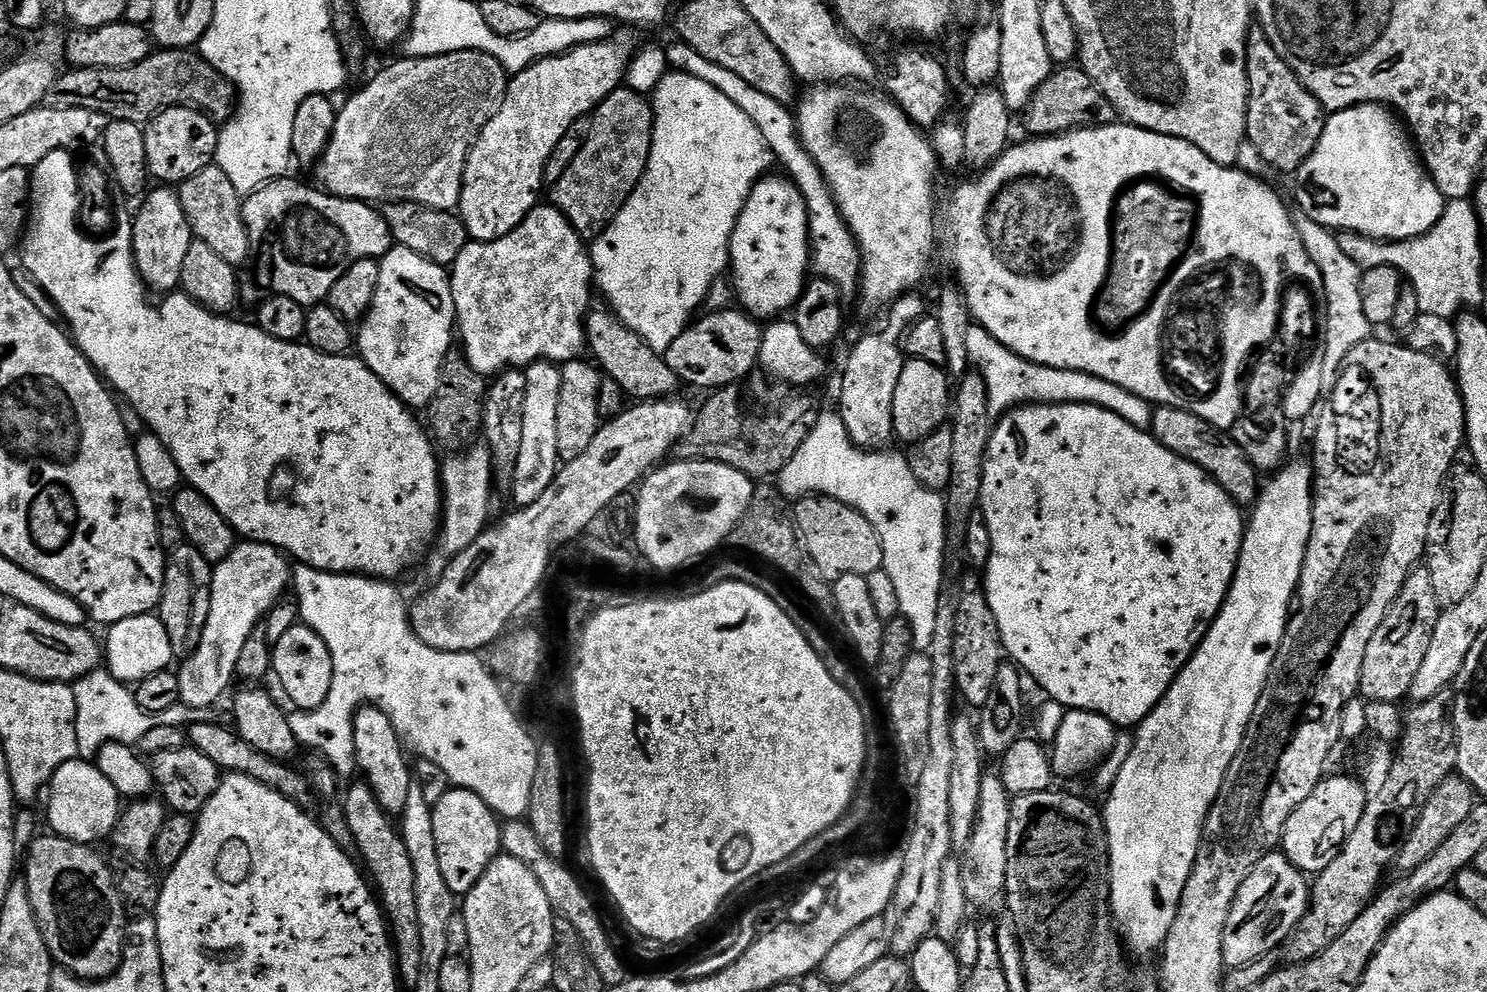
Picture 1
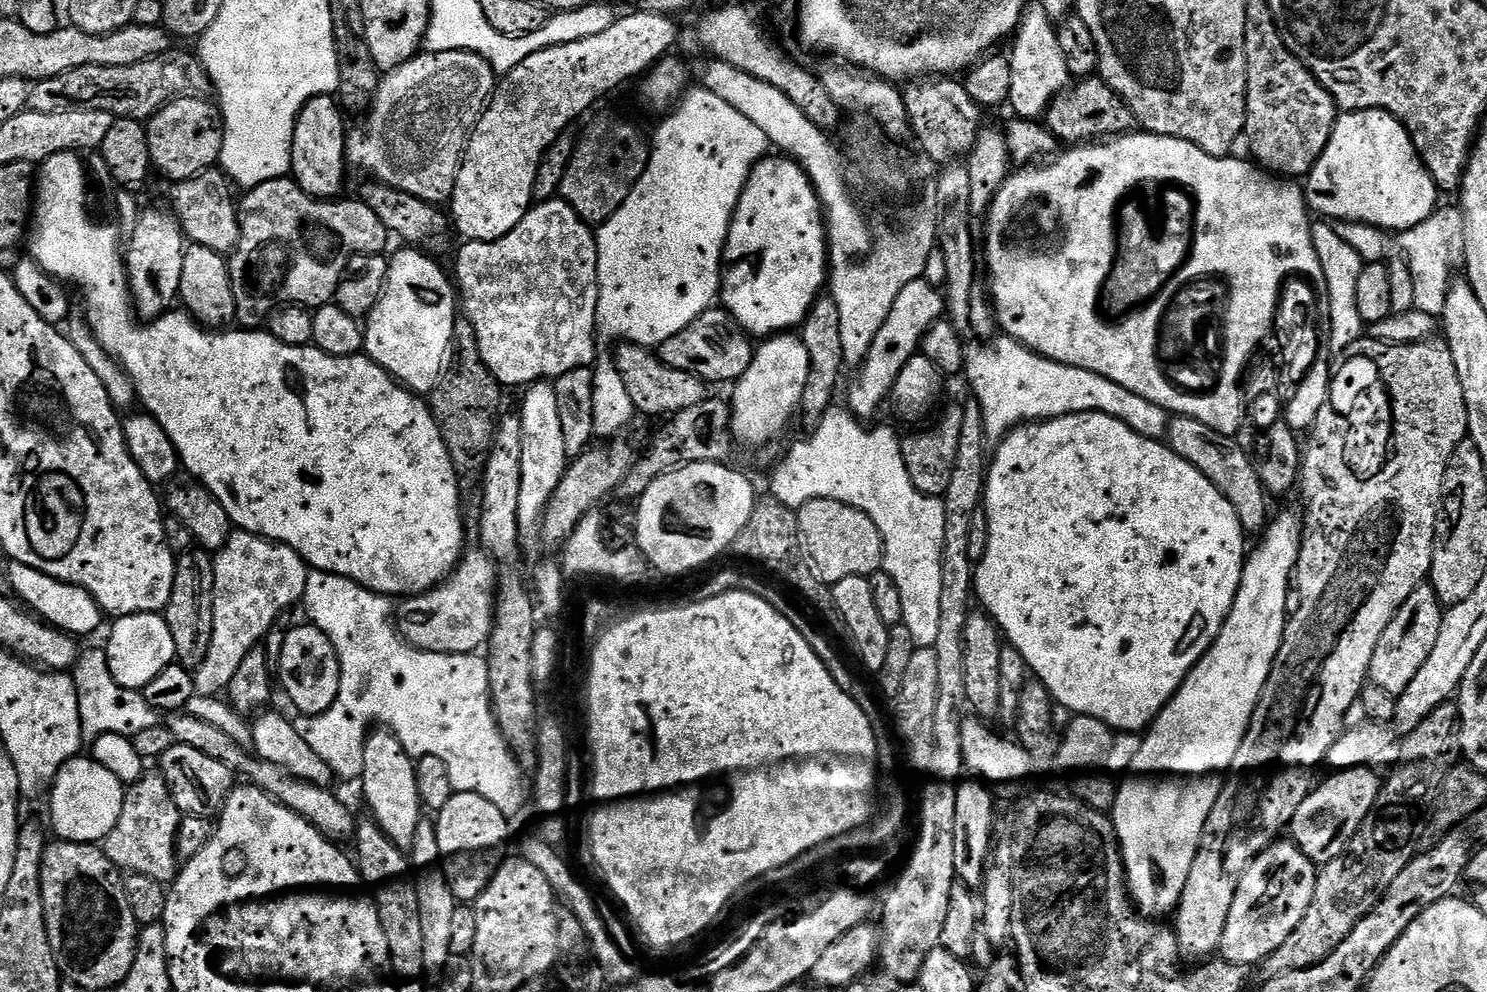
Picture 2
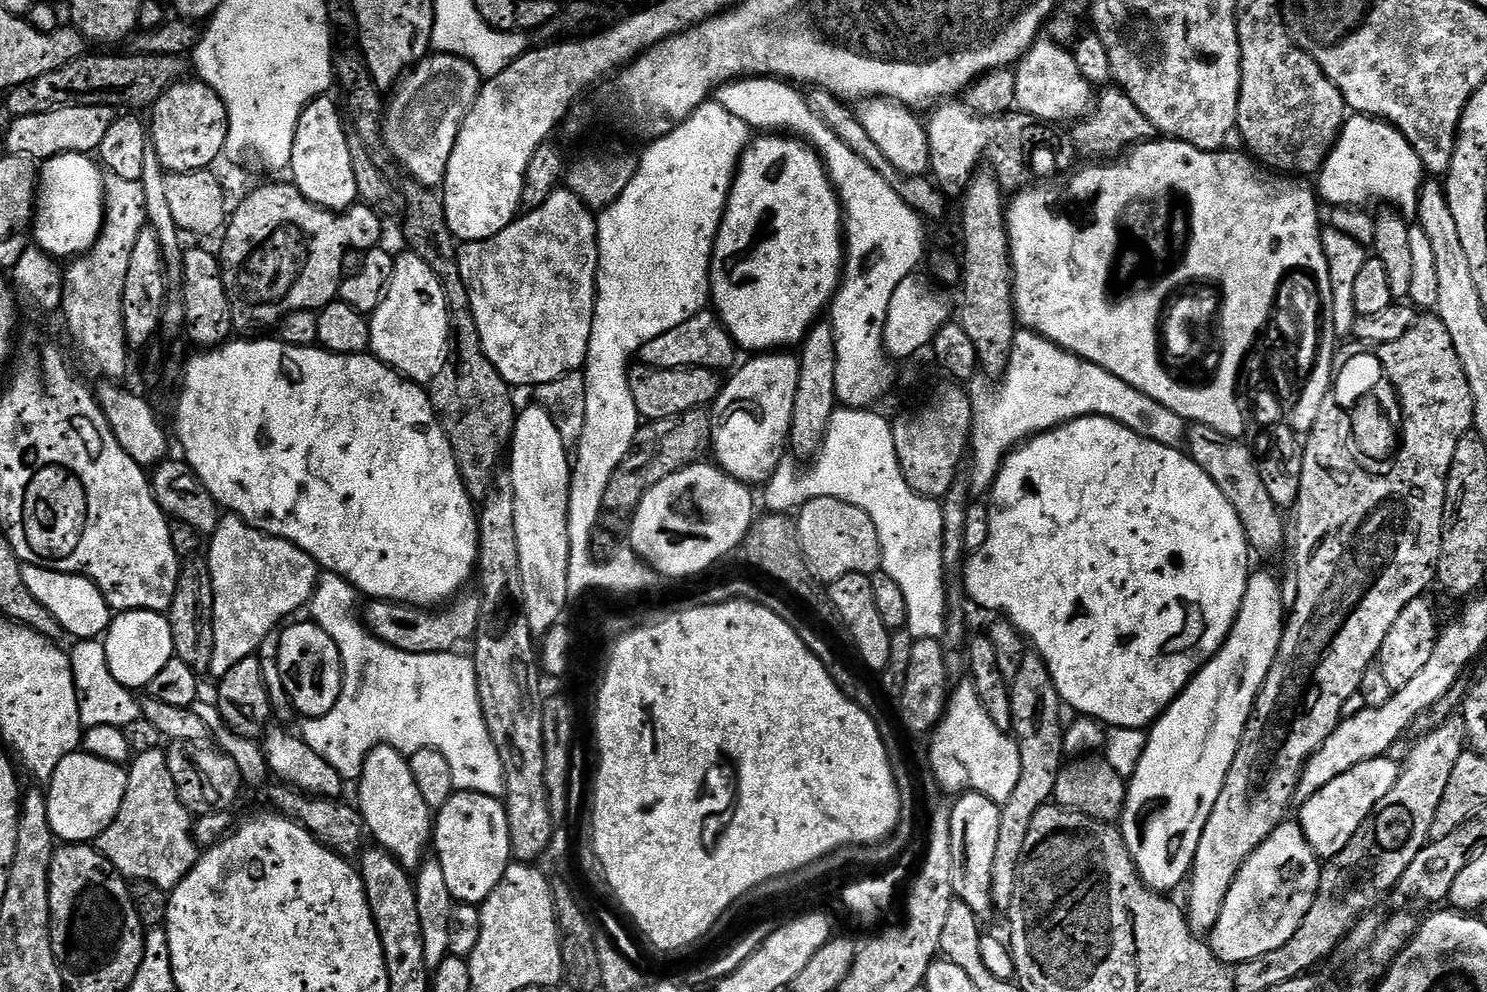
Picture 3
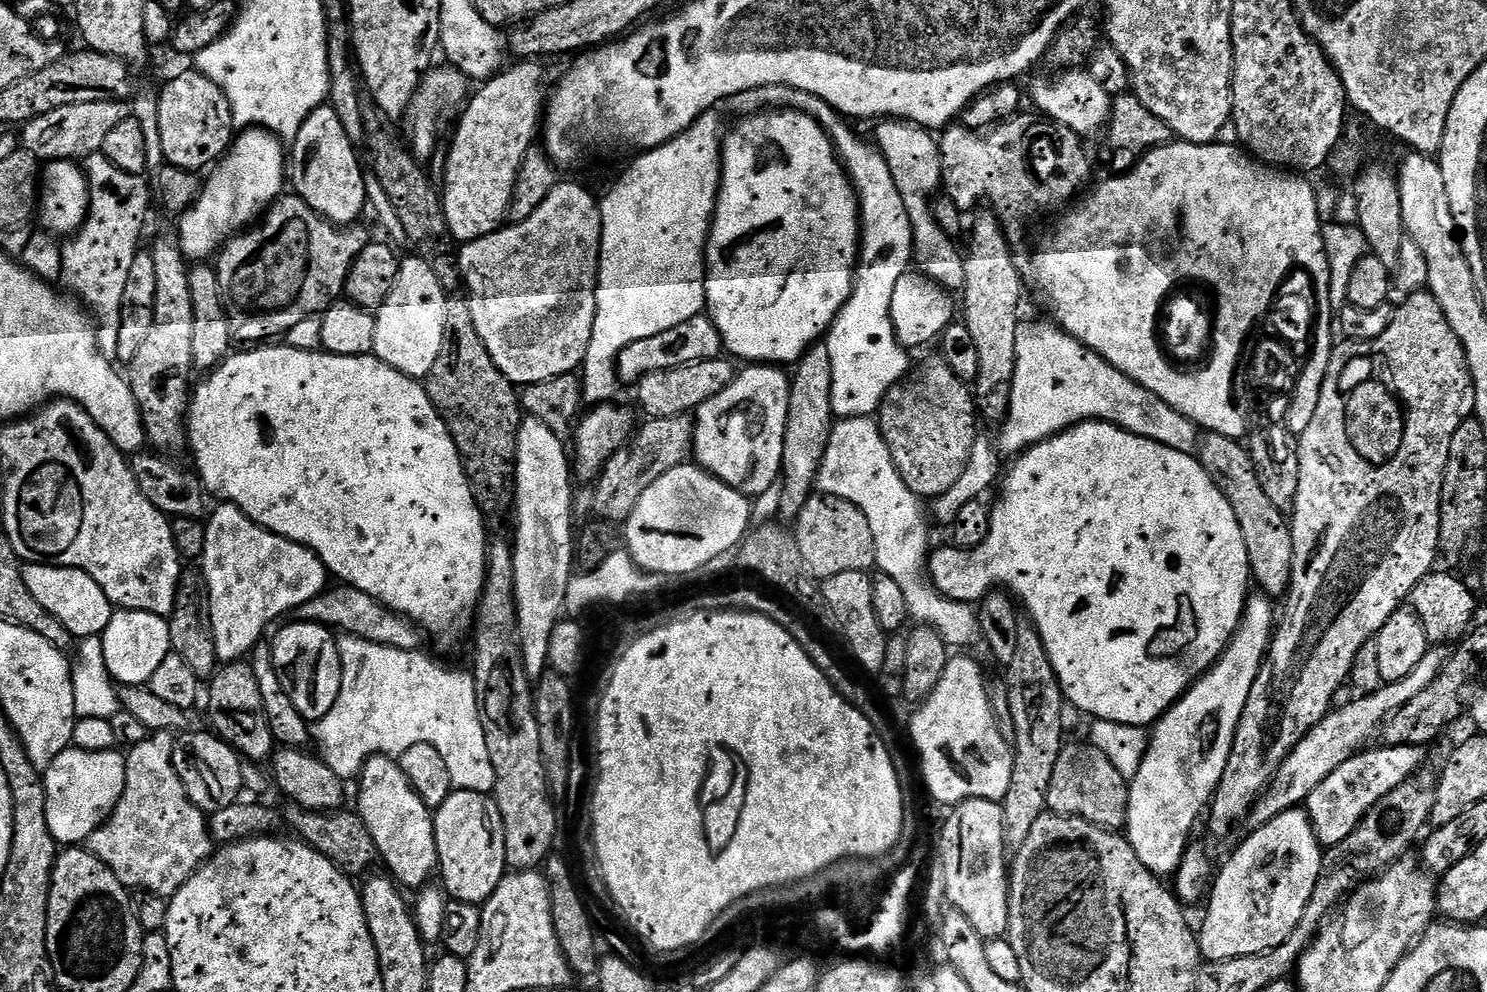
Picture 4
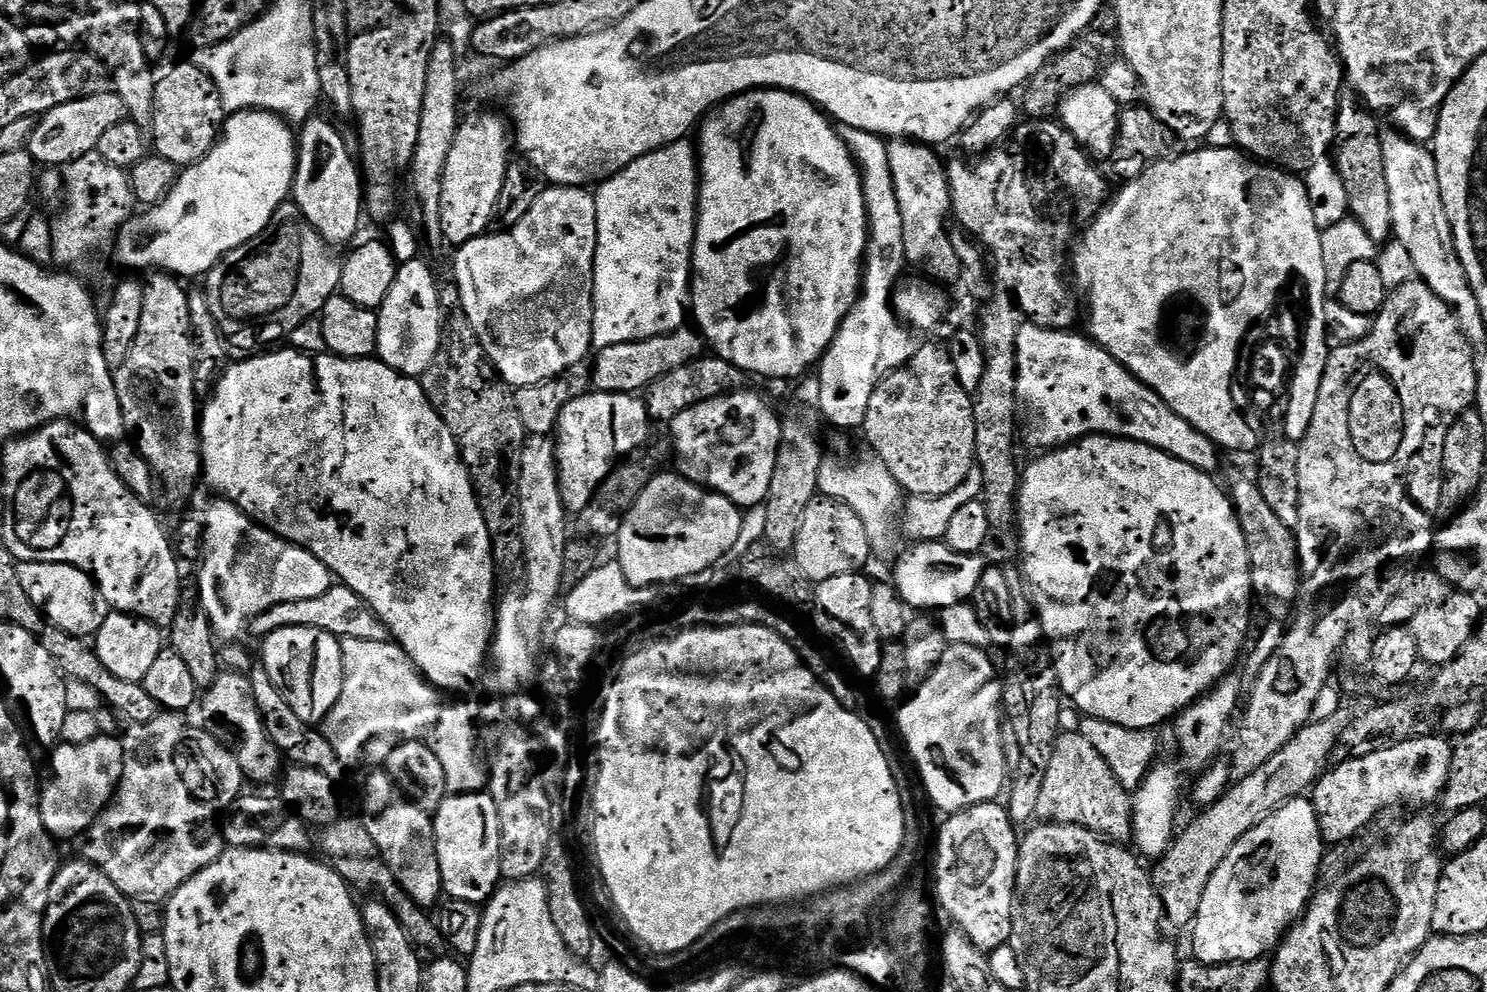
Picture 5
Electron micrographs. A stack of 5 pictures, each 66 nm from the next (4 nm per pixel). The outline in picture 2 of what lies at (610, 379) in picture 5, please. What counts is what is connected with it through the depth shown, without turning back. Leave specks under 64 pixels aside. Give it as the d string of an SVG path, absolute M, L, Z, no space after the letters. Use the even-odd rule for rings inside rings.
M723 307L708 308L686 330L678 330L658 346L660 361L674 370L686 370L699 380L729 380L735 382L746 372L752 361L754 344L749 333ZM749 340L749 341L748 341Z

